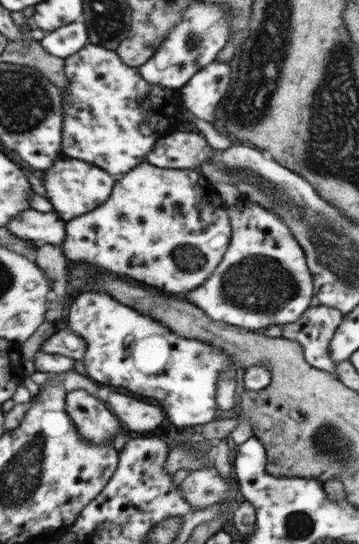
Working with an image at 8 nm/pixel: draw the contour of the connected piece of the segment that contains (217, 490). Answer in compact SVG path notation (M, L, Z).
M217 469L190 471L190 474L179 484L183 498L192 509L206 509L229 493L228 479L224 479Z

